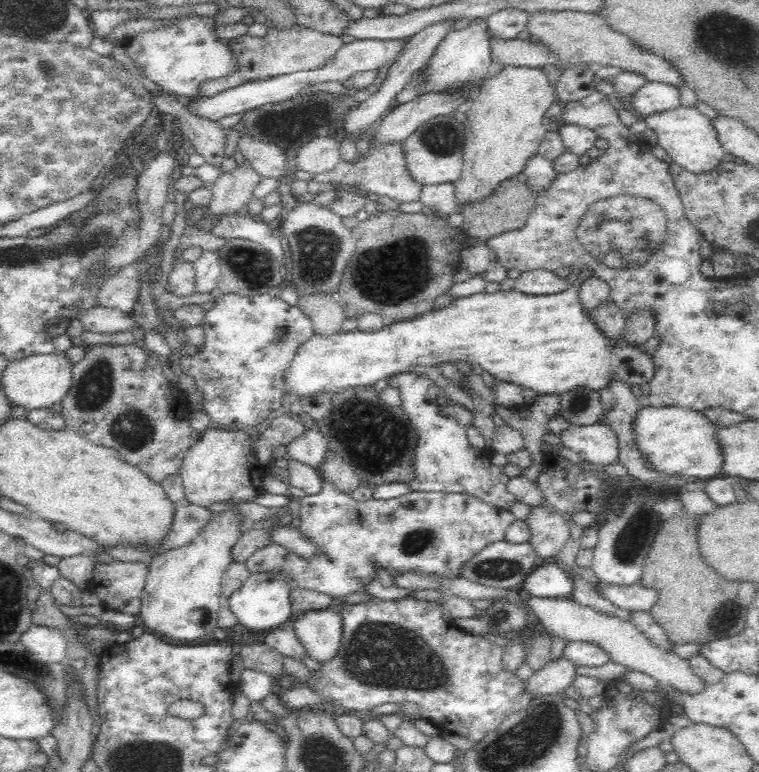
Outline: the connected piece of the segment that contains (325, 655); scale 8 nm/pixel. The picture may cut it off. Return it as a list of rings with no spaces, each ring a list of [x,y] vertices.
[[[331,607],[299,614],[290,627],[306,647],[309,656],[320,663],[336,658],[344,634],[344,623],[337,608]]]

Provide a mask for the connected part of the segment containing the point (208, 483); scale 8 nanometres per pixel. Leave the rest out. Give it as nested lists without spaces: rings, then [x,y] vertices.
[[[215,425],[206,427],[185,452],[179,468],[186,499],[207,507],[229,499],[250,502],[254,496],[263,493],[263,471],[253,451],[254,441],[255,431],[252,430],[225,429]]]

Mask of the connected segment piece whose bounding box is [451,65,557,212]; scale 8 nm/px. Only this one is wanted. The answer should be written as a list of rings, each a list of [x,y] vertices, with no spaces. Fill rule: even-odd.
[[[508,65],[484,81],[476,98],[461,113],[462,124],[465,126],[463,165],[460,176],[451,182],[456,194],[457,212],[469,205],[487,202],[504,180],[524,171],[528,160],[537,154],[537,148],[547,134],[547,120],[556,104],[555,88],[539,68]]]

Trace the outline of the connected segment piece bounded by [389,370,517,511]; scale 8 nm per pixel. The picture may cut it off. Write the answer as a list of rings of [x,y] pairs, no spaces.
[[[411,370],[394,375],[389,386],[398,390],[402,409],[418,429],[418,446],[414,454],[416,476],[410,481],[412,491],[468,494],[508,511],[516,504],[516,496],[506,488],[510,476],[504,474],[502,467],[491,464],[490,458],[484,456],[484,450],[470,445],[467,428],[439,413],[441,400],[446,397],[440,387]]]

